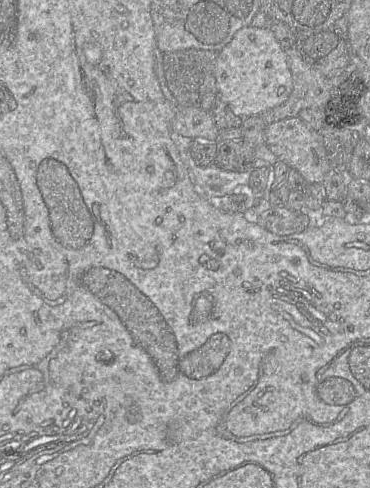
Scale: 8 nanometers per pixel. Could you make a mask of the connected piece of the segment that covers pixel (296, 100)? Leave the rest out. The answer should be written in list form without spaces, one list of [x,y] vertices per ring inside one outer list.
[[[294,47],[284,50],[292,74],[293,89],[283,104],[259,115],[266,125],[297,117],[304,109],[323,109],[331,98],[330,79],[306,63]]]

